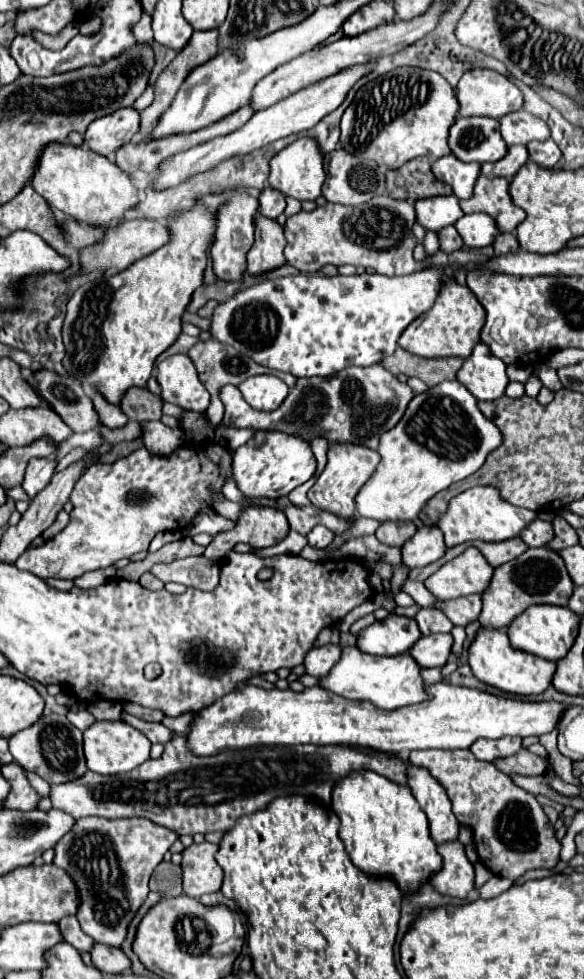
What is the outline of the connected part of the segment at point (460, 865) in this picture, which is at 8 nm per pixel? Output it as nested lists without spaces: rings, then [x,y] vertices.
[[[461,842],[439,844],[439,854],[443,856],[443,868],[431,878],[431,886],[439,894],[465,900],[475,888],[473,866],[465,856],[465,846]]]

